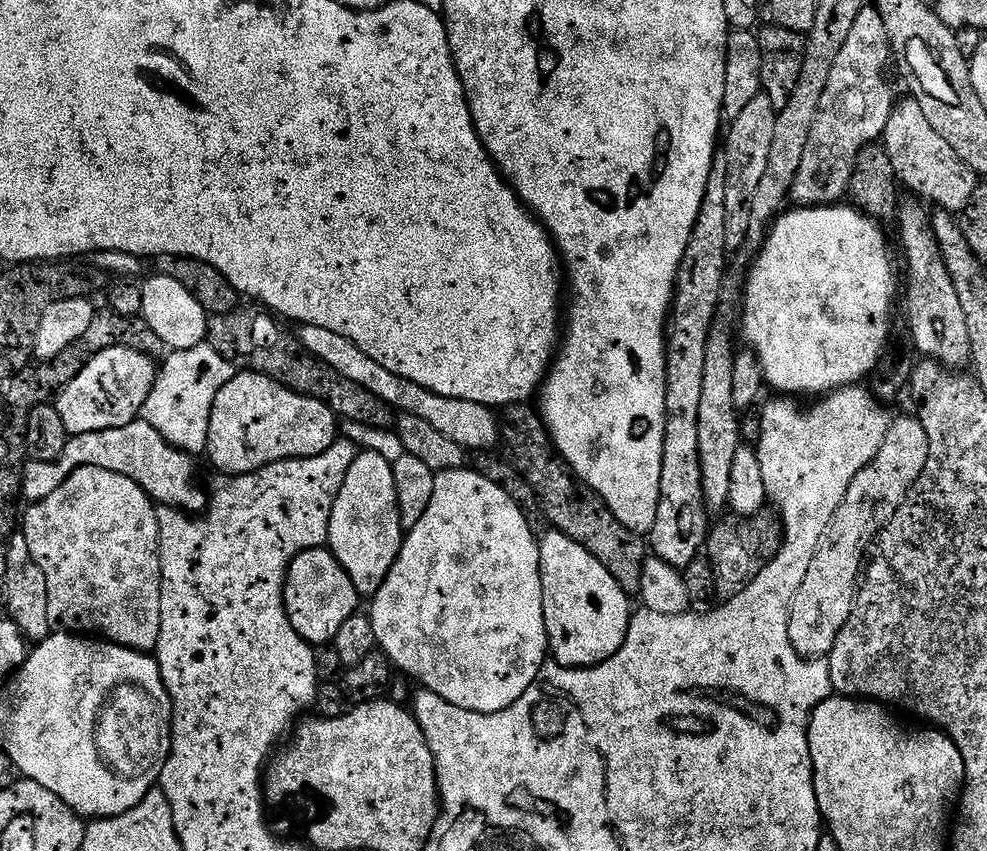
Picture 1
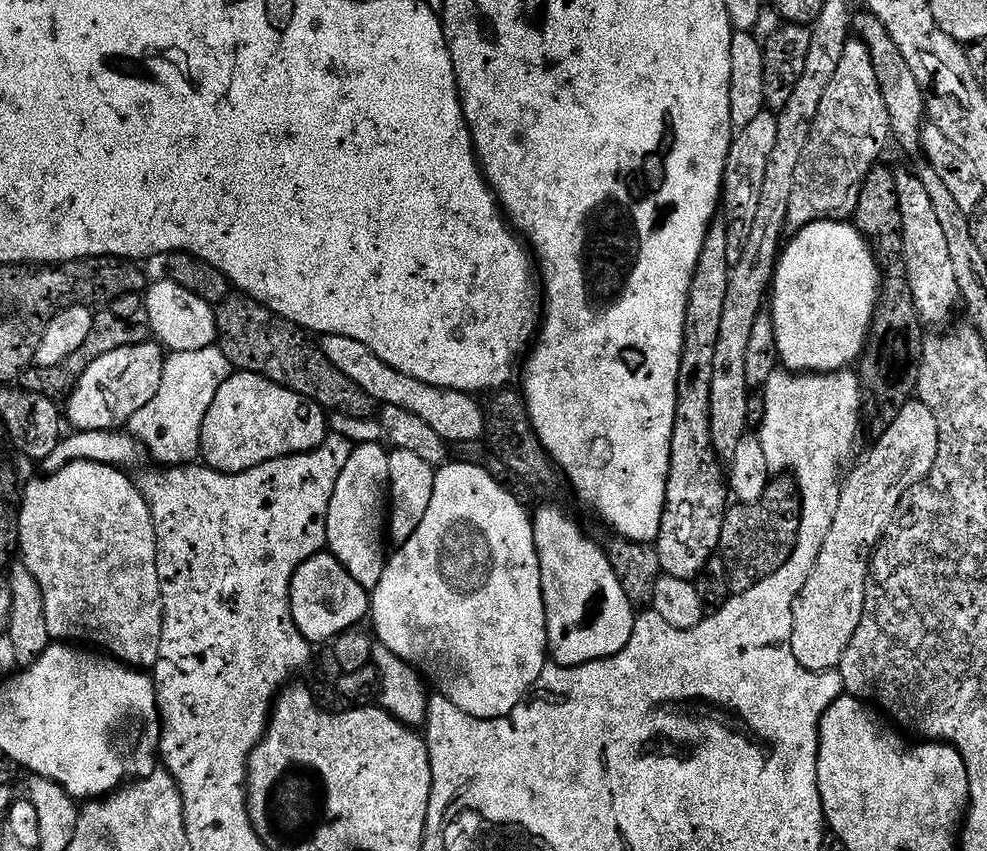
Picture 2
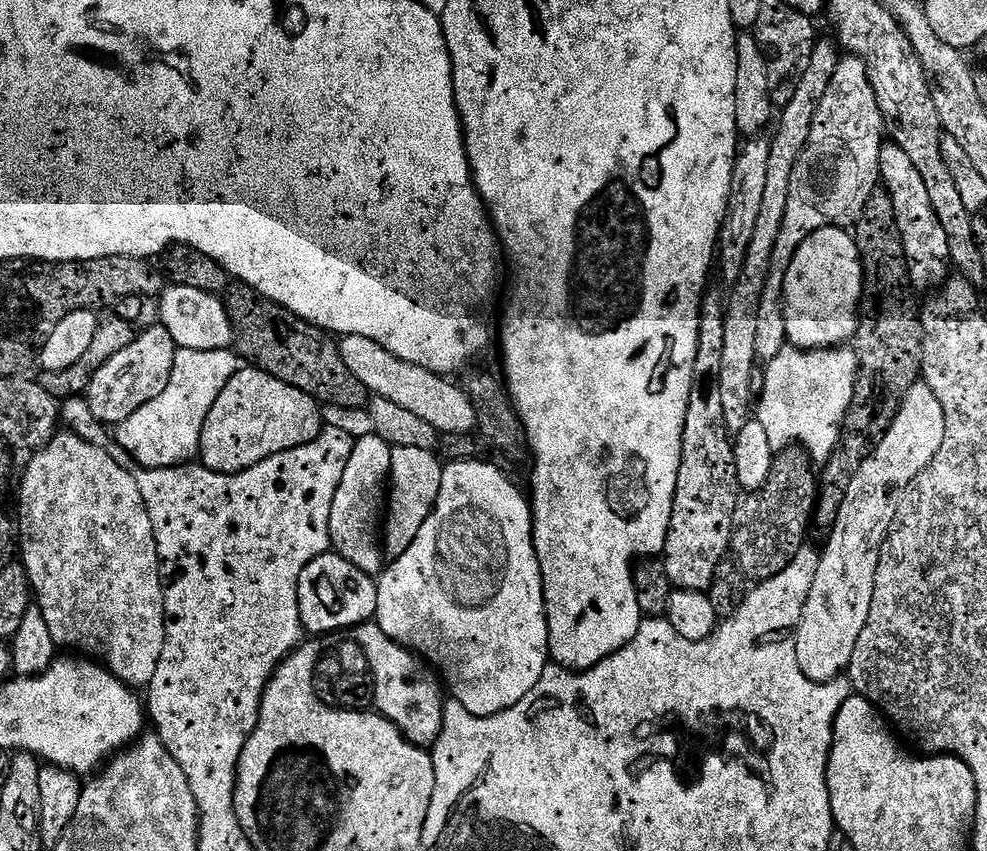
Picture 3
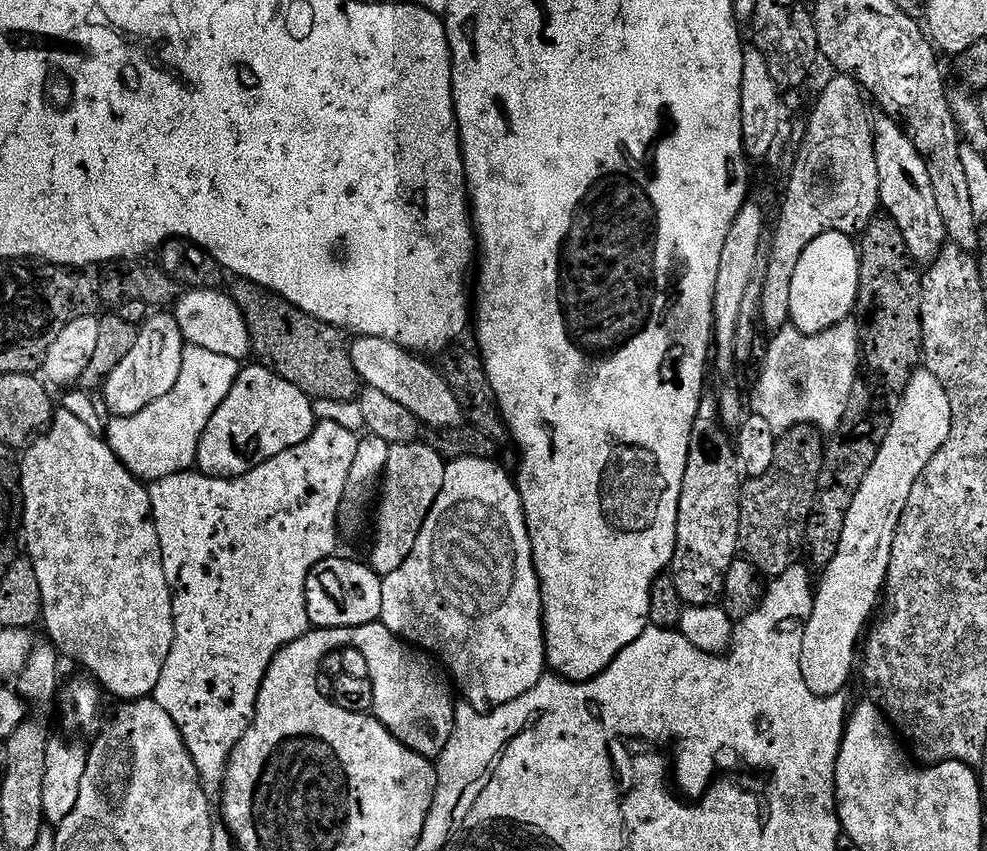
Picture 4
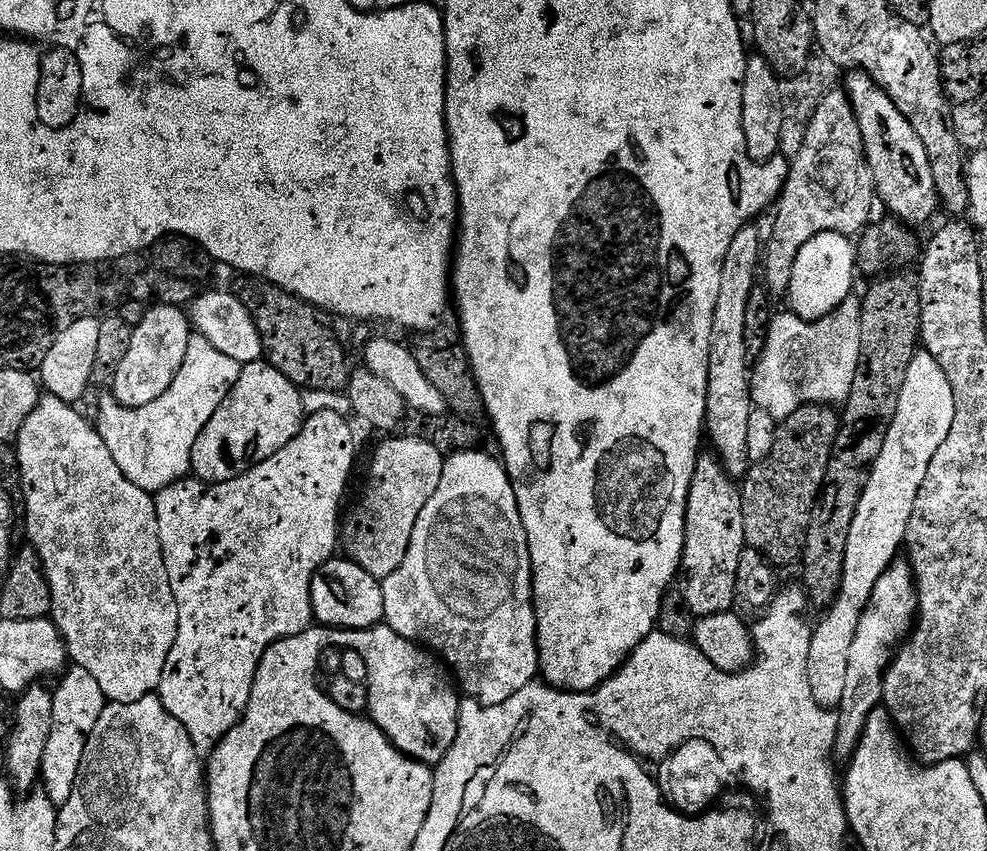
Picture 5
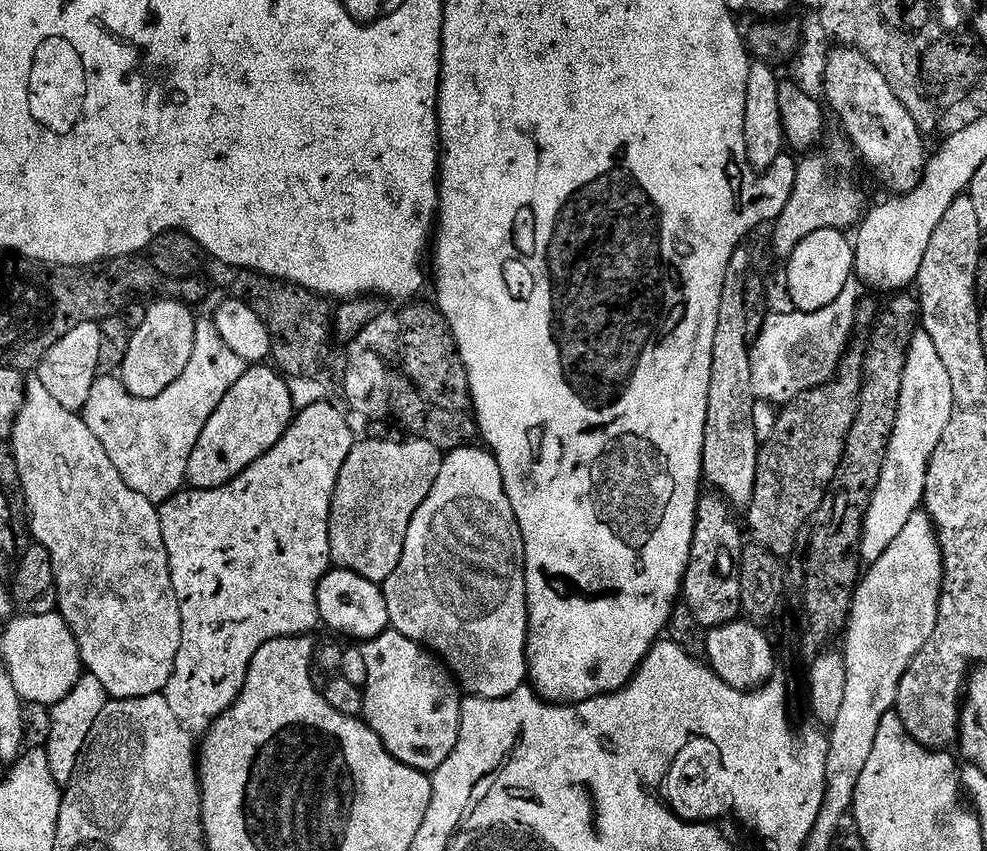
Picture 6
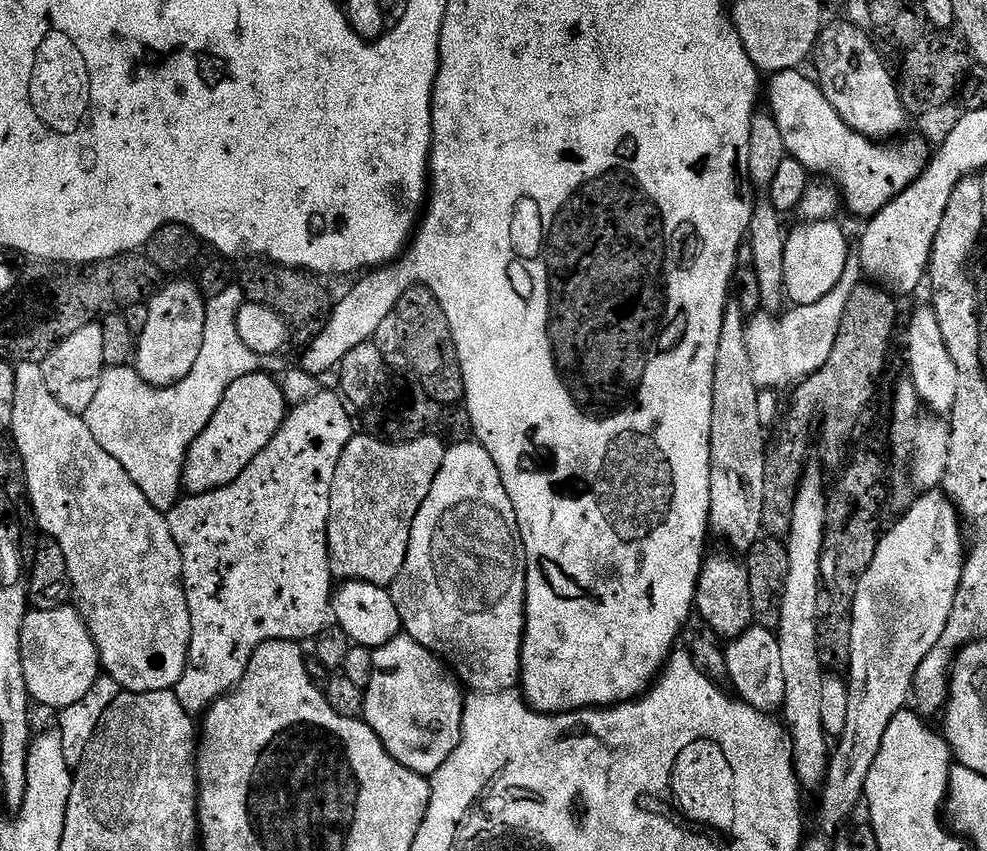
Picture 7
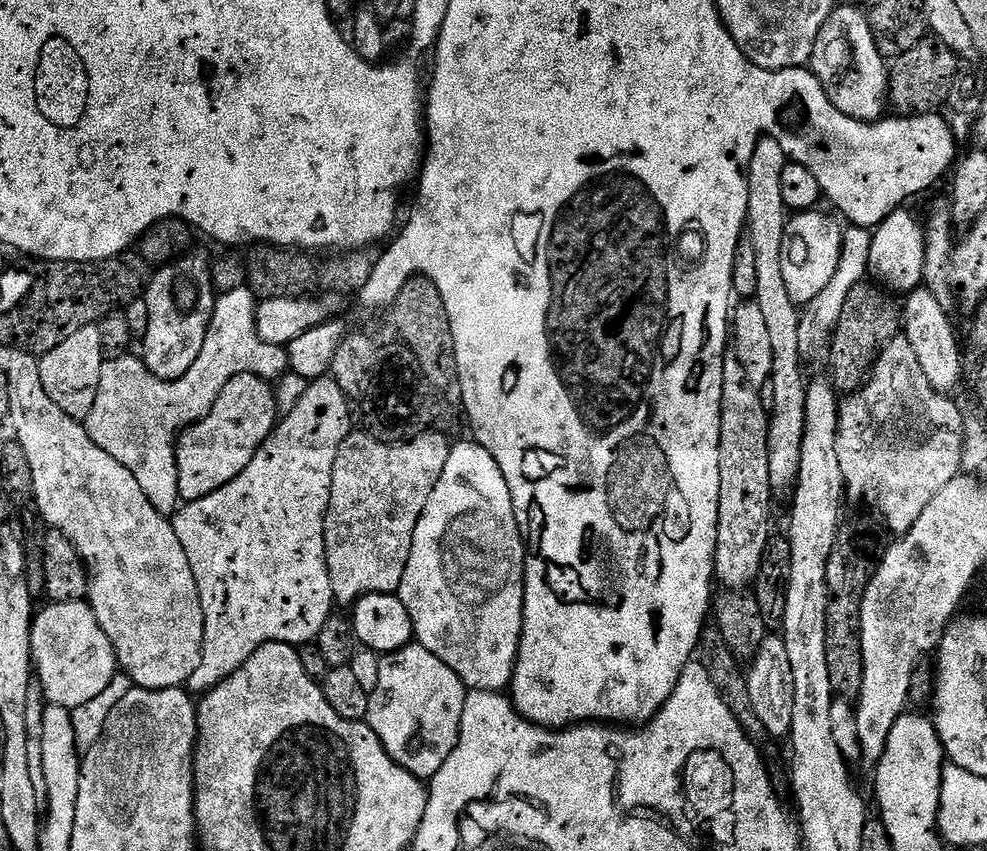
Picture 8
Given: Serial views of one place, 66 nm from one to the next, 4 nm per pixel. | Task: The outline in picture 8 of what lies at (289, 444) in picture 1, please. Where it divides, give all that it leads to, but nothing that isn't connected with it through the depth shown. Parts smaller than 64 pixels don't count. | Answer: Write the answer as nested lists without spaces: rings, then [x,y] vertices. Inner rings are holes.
[[[252,372],[242,374],[238,378],[230,378],[230,382],[226,382],[218,402],[214,402],[210,414],[203,416],[197,424],[181,432],[178,437],[176,465],[178,466],[178,490],[181,501],[206,498],[210,494],[214,494],[214,490],[234,482],[234,478],[238,478],[238,474],[242,474],[242,470],[246,470],[246,466],[250,466],[254,454],[258,454],[258,450],[276,427],[278,423],[276,411],[278,411],[276,394],[269,381],[263,380],[261,376],[256,376]]]

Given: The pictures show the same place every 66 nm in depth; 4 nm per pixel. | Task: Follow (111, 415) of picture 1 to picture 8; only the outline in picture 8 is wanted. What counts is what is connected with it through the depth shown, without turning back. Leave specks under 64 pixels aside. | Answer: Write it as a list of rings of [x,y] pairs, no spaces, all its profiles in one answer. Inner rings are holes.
[[[181,256],[172,264],[157,267],[146,284],[150,326],[142,337],[144,364],[159,380],[182,378],[198,362],[204,339],[216,309],[217,292],[212,285],[210,260],[204,256]]]

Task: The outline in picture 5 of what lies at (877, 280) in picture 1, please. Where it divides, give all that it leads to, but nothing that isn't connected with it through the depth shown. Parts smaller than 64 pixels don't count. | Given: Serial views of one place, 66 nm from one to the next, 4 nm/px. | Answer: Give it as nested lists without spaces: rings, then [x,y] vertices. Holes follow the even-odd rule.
[[[827,232],[818,234],[818,238],[810,238],[810,242],[806,242],[806,246],[802,246],[802,250],[798,254],[798,262],[794,262],[794,274],[790,278],[786,297],[787,303],[792,303],[791,311],[804,320],[826,318],[826,314],[830,314],[838,306],[842,306],[842,302],[847,296],[853,295],[852,275],[855,274],[856,268],[858,272],[858,248],[849,237],[837,232]]]

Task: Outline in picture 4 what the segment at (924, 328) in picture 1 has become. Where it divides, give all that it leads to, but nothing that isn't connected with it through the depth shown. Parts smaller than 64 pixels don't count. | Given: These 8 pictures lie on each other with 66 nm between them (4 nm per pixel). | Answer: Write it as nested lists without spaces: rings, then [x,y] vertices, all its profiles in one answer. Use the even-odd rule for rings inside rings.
[[[877,115],[872,122],[874,134],[874,158],[878,162],[878,186],[880,187],[880,208],[902,230],[902,238],[917,265],[927,266],[944,248],[948,240],[948,231],[942,222],[942,213],[938,211],[938,201],[934,198],[934,186],[930,186],[930,170],[926,170],[926,162],[922,154],[914,146],[914,142],[906,133],[899,120],[891,116]]]

